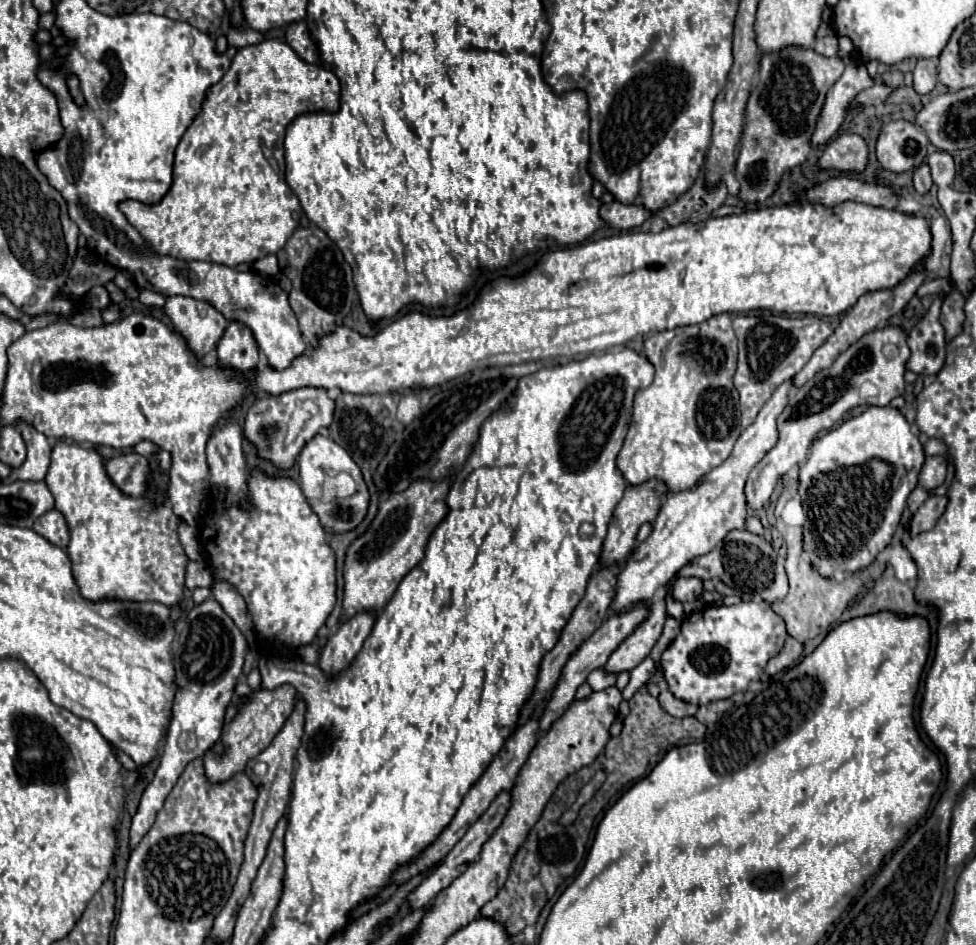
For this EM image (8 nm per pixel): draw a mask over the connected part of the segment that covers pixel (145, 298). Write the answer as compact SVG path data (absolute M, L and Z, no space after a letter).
M141 290L138 299L145 306L157 306L157 308L161 308L165 304L165 298L153 290Z

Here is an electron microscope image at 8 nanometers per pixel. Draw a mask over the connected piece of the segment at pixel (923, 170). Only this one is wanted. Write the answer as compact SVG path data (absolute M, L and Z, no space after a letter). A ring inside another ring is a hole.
M923 164L919 166L915 172L913 172L913 184L915 184L915 190L919 196L925 196L929 190L931 190L931 174L929 174L929 166Z

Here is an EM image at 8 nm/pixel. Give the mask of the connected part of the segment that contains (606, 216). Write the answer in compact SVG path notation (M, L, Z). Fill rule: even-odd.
M611 202L601 206L601 218L619 228L619 230L629 230L635 226L641 226L645 220L651 218L651 210L639 204L623 204L623 202Z

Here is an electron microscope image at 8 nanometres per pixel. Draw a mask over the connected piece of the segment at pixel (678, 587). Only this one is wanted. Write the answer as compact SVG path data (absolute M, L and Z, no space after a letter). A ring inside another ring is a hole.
M679 578L673 588L673 598L679 602L697 600L703 592L703 582L699 578Z

